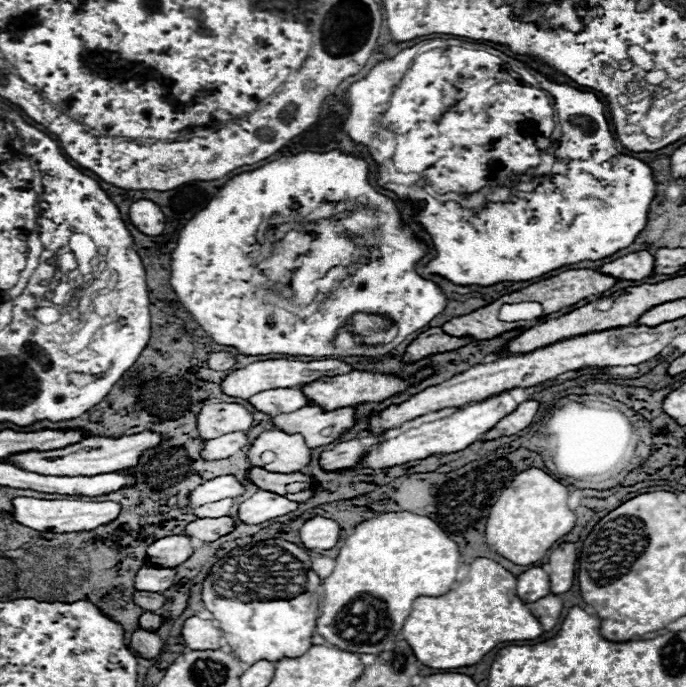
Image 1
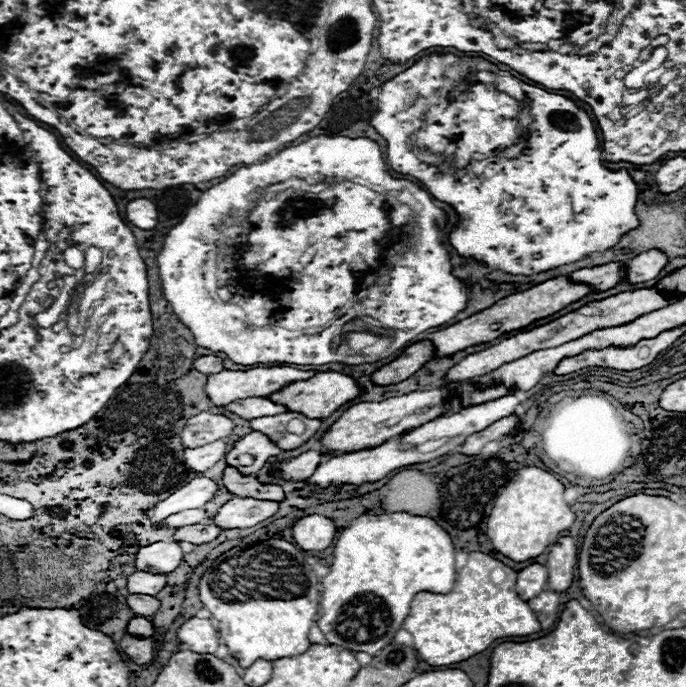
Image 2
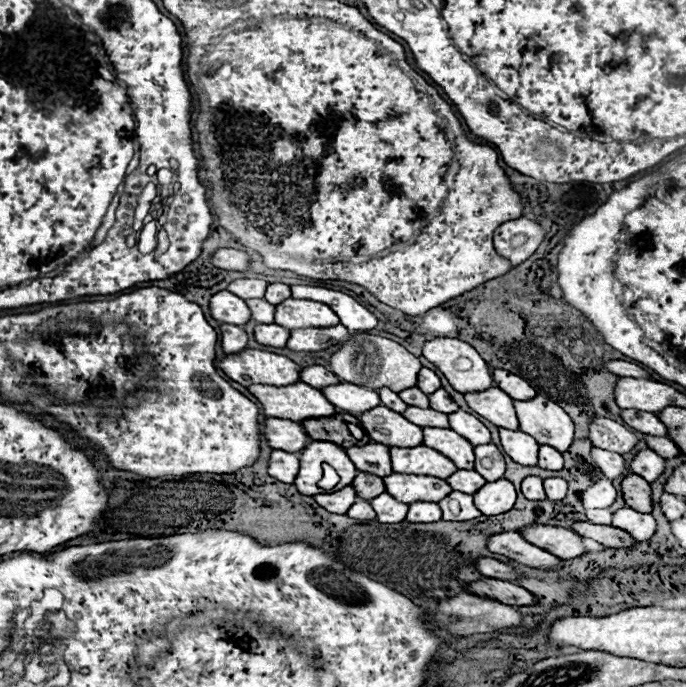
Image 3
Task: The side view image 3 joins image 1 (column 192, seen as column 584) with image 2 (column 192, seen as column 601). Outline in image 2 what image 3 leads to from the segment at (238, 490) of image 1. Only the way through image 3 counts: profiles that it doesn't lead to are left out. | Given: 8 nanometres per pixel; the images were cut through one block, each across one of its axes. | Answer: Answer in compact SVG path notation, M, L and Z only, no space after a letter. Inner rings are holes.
M204 476L194 478L186 486L182 486L178 492L170 494L164 502L156 504L156 508L152 508L148 516L156 522L188 508L202 508L206 502L210 502L218 494L218 490L220 490L220 482Z

